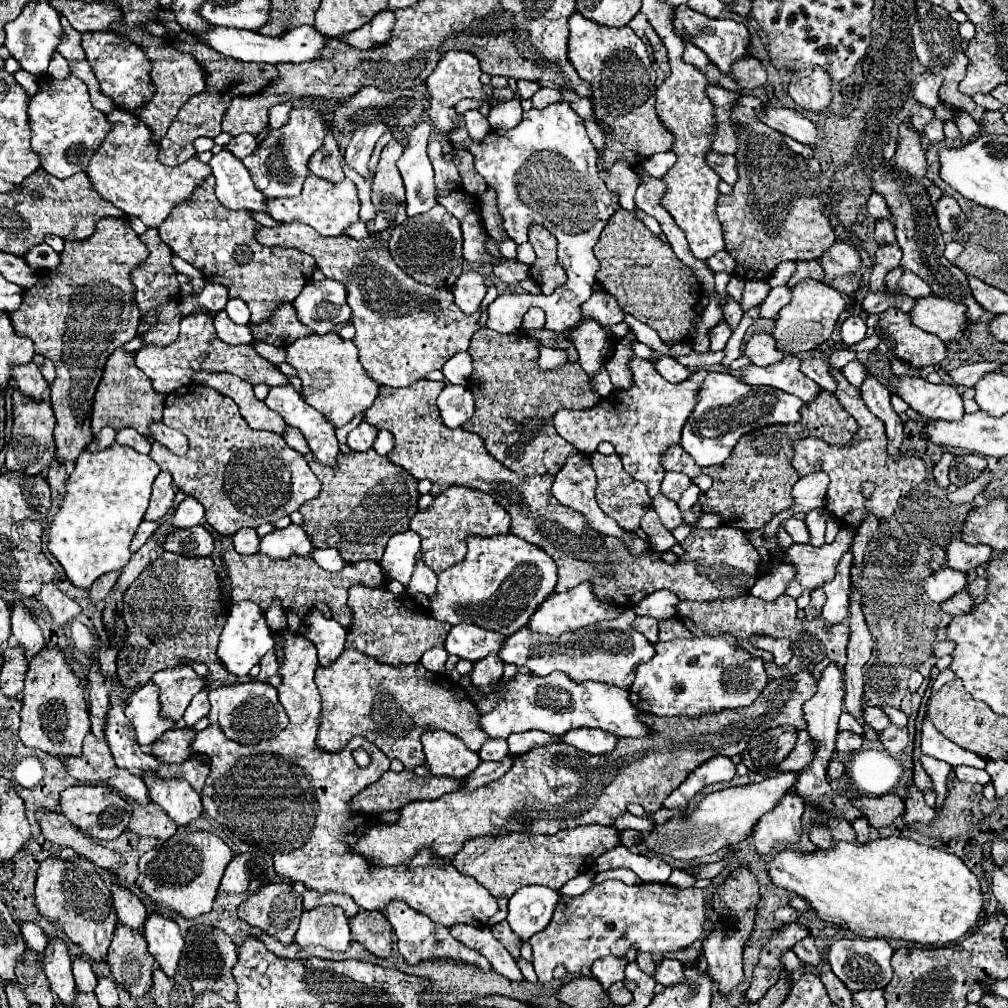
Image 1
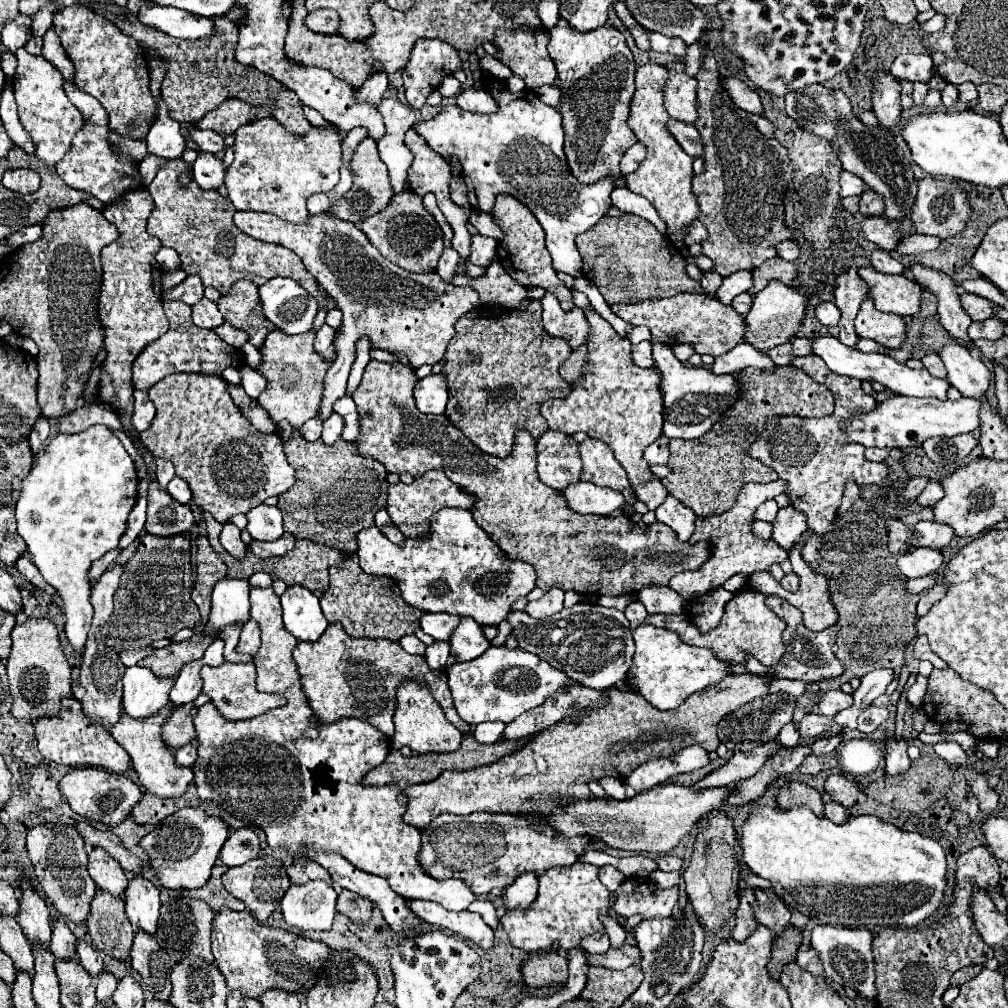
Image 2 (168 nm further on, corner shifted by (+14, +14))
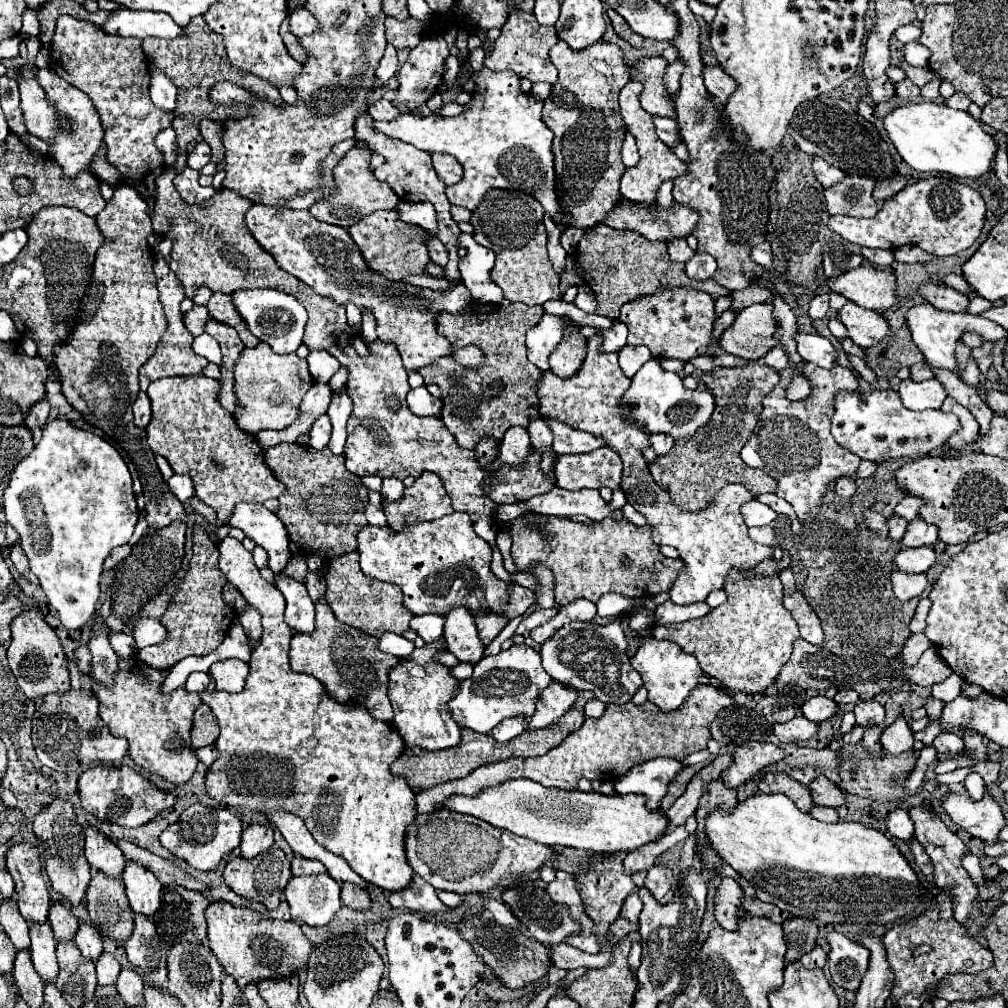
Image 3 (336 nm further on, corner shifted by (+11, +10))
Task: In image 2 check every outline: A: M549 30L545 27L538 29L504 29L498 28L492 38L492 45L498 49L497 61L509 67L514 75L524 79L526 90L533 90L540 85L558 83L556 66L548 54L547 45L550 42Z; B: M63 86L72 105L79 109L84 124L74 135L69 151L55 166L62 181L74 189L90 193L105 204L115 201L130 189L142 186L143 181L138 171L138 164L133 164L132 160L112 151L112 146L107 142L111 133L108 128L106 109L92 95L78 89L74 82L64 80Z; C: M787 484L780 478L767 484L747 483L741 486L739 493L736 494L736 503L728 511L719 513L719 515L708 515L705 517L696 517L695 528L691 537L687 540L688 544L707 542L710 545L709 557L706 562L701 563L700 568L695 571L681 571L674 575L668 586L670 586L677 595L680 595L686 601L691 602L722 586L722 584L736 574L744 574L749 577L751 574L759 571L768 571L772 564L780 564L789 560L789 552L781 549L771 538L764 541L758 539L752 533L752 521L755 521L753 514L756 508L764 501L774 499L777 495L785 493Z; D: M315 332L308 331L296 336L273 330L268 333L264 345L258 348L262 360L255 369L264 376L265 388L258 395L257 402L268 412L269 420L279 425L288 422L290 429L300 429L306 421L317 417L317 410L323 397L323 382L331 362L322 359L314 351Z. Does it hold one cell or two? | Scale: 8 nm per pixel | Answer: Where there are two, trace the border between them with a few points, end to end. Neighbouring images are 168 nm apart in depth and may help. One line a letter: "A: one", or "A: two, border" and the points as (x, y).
A: one
B: one
C: one
D: one

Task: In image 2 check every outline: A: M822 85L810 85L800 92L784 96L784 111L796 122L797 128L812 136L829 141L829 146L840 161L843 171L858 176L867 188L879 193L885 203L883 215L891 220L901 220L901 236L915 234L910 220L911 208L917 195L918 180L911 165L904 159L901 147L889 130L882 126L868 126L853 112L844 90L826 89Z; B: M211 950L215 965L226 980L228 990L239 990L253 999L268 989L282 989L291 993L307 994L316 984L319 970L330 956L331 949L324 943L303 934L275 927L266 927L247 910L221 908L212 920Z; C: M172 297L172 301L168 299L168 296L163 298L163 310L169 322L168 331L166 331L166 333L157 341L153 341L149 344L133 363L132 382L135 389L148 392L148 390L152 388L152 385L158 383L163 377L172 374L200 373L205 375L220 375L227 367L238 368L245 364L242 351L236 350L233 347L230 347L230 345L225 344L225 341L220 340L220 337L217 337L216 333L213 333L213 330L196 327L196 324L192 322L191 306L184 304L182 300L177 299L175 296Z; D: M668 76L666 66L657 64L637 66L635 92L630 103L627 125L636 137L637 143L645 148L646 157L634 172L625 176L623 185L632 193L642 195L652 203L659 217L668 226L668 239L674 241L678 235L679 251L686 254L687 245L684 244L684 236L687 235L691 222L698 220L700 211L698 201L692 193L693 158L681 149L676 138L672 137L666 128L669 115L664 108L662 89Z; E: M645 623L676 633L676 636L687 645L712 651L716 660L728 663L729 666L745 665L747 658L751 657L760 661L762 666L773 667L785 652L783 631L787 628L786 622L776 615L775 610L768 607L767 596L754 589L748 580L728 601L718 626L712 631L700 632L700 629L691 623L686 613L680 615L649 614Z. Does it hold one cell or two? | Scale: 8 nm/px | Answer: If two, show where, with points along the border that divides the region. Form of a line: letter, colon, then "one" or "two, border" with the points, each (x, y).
A: one
B: one
C: one
D: one
E: one

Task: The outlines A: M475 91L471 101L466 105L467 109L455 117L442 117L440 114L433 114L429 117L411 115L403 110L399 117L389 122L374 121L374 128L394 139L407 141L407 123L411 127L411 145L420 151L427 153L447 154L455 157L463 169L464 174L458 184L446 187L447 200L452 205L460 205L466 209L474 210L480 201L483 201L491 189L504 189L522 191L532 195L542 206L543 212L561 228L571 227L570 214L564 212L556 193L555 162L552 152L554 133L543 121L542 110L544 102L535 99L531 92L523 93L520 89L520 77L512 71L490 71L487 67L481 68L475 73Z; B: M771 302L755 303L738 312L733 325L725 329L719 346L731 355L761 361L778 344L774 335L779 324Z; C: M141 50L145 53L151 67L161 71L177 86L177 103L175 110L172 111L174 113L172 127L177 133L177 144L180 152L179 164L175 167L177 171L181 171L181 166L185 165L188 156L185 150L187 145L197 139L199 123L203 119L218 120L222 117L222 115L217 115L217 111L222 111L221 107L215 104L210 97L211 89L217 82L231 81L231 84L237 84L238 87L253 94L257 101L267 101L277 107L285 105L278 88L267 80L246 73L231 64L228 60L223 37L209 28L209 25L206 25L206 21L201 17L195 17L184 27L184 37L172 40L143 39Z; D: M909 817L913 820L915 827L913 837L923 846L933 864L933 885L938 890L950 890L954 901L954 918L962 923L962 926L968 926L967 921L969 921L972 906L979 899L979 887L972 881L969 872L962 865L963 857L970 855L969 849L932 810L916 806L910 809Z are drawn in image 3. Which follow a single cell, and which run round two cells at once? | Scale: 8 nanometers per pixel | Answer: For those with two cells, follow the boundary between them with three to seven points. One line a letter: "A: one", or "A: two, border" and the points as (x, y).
A: one
B: one
C: one
D: one

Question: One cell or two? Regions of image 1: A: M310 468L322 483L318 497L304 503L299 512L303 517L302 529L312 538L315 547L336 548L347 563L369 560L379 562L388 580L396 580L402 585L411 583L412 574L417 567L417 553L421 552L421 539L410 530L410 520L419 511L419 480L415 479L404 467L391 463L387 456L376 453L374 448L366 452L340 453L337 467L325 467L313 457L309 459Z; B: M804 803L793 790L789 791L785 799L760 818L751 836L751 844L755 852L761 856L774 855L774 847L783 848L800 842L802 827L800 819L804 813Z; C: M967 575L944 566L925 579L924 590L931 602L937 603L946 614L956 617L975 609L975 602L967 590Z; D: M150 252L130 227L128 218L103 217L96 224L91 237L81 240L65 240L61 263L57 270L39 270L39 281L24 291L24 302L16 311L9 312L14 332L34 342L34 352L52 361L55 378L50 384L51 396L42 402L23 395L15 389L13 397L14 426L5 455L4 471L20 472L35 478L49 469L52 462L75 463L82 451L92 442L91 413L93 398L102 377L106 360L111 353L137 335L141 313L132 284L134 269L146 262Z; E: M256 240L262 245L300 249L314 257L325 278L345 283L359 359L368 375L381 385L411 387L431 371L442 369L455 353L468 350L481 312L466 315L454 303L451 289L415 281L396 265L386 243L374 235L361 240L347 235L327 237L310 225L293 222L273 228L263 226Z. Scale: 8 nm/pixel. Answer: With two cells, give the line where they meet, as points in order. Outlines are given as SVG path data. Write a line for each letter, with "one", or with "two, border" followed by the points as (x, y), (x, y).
A: two, border (409, 530), (398, 532), (388, 540), (380, 561)
B: one
C: two, border (966, 590), (961, 590), (939, 605)
D: two, border (49, 400), (48, 402), (55, 419), (52, 432), (55, 461)
E: one

